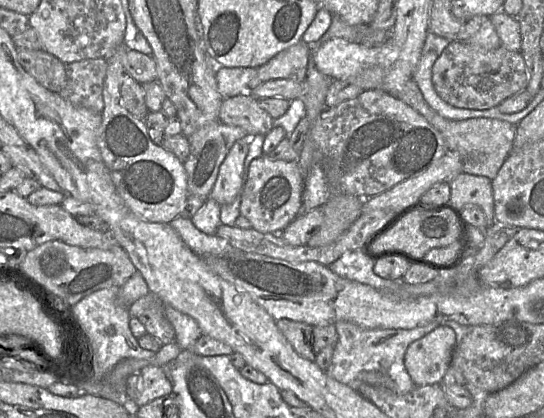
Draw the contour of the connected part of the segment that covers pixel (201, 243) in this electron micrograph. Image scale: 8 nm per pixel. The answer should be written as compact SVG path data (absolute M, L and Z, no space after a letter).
M177 217L169 224L183 242L197 255L217 255L237 250L227 240L201 232L189 218Z

